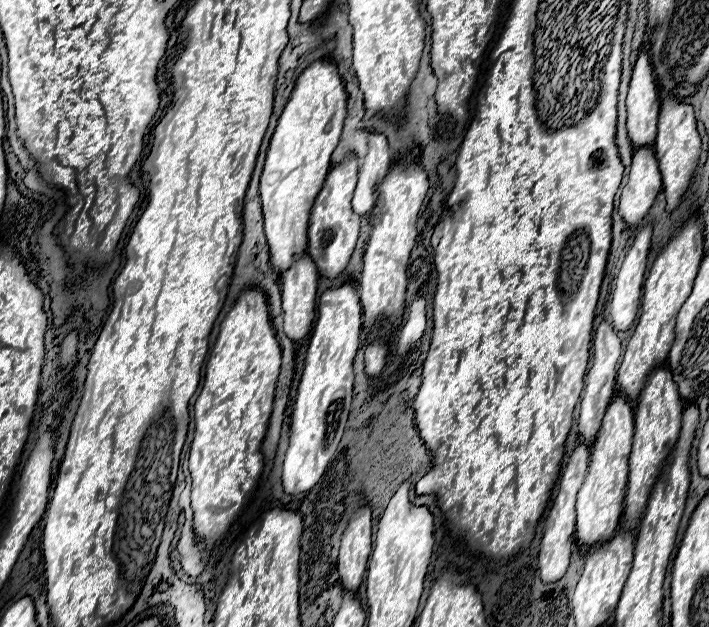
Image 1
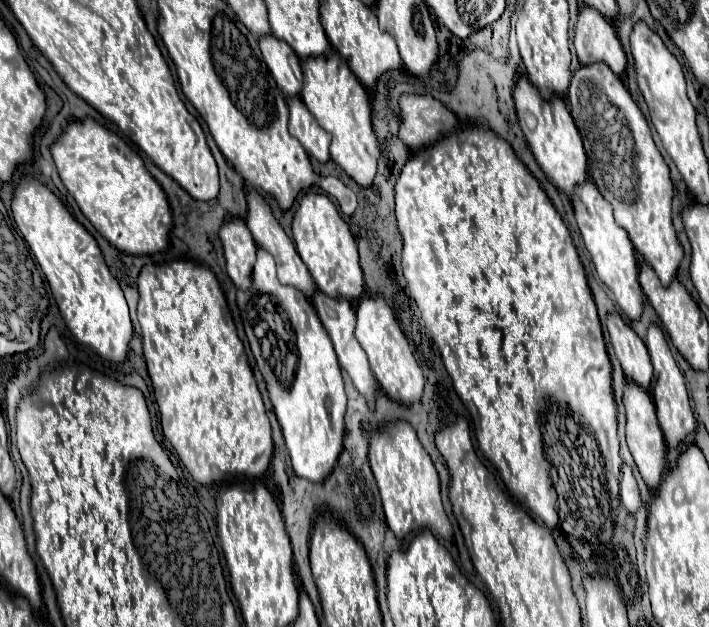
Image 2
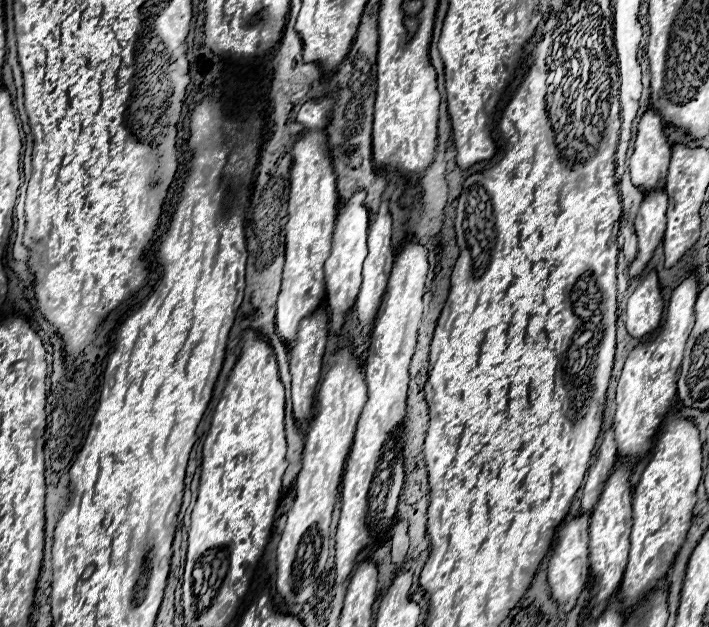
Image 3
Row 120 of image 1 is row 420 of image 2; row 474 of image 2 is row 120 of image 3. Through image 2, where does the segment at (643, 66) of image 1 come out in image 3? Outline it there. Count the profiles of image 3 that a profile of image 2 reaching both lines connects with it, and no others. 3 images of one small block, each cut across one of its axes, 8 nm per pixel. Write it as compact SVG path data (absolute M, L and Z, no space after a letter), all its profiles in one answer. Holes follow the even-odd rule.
M648 110L638 124L634 154L630 158L630 176L634 186L642 192L662 190L666 184L670 154L672 146L664 134L662 118L654 110Z

